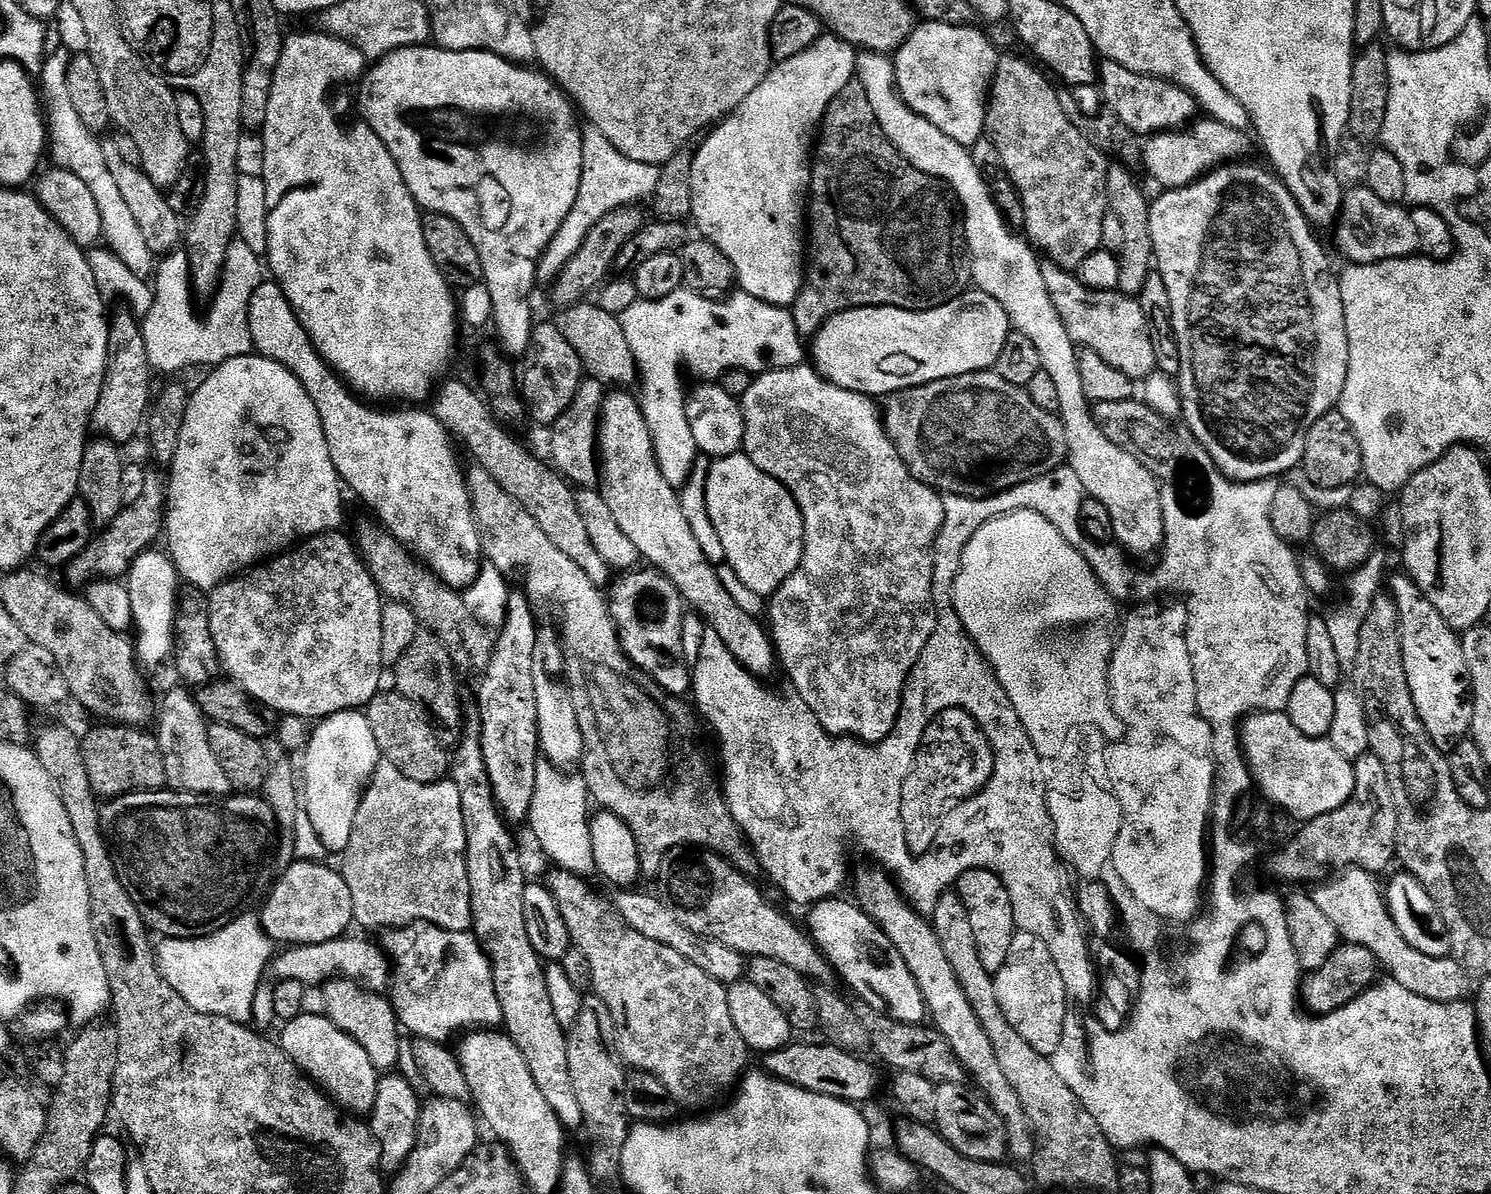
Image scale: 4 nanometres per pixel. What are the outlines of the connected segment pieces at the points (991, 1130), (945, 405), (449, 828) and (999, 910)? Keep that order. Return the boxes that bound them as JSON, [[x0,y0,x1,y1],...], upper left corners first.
[[934,1084,1008,1164],[882,370,1066,501],[342,763,472,932],[954,868,1018,973]]

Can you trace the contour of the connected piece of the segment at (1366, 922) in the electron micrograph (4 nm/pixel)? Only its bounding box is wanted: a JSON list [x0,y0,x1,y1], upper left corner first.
[1310,865,1472,1003]

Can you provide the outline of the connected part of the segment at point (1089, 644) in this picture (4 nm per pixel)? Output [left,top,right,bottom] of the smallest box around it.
[952,511,1120,744]

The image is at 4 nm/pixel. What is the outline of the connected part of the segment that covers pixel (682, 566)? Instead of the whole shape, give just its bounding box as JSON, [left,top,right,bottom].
[598,390,778,678]

